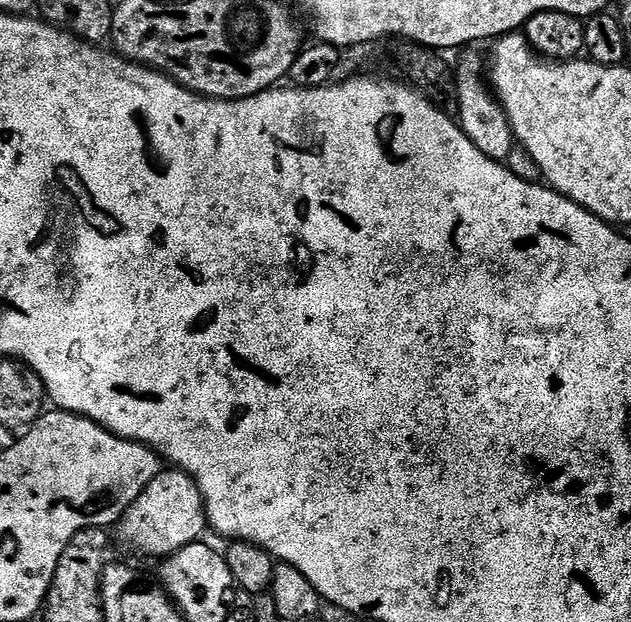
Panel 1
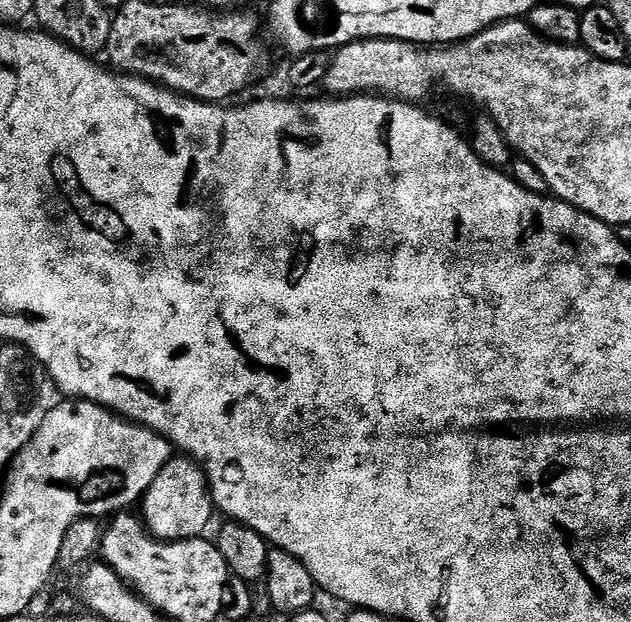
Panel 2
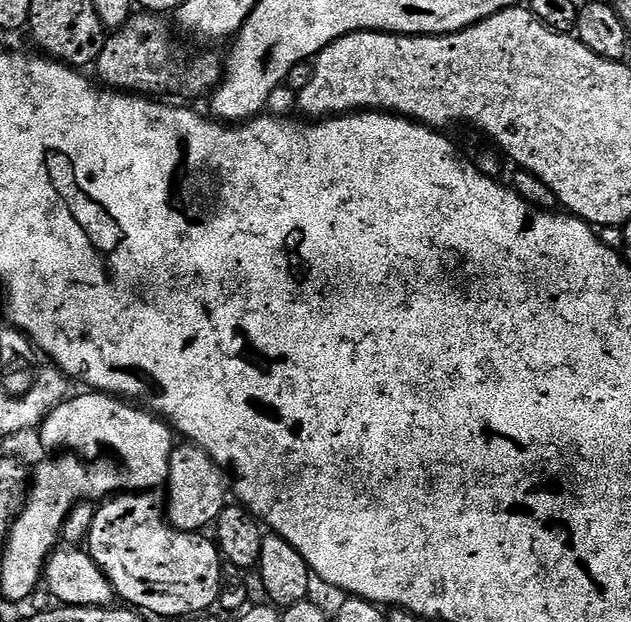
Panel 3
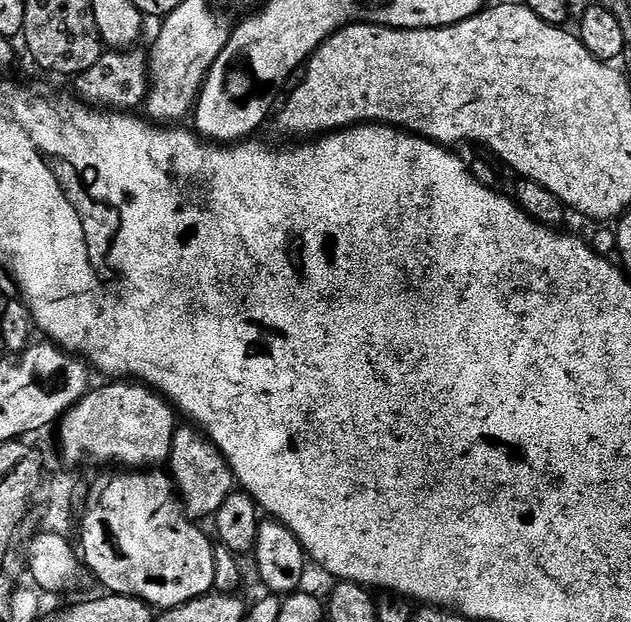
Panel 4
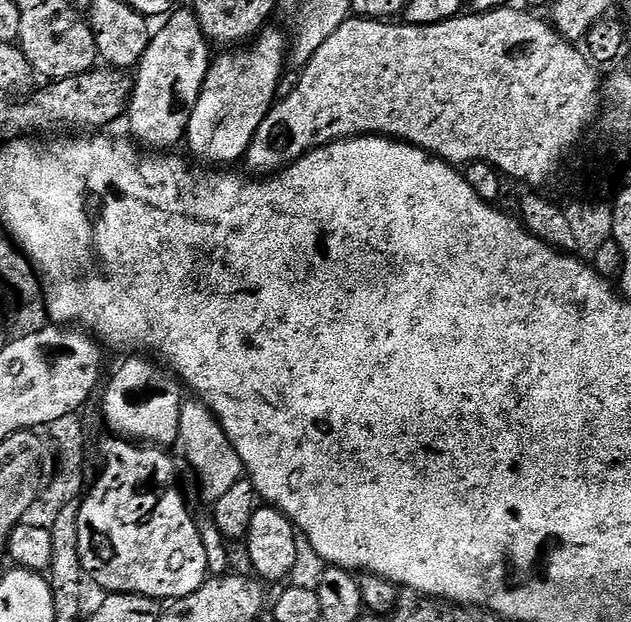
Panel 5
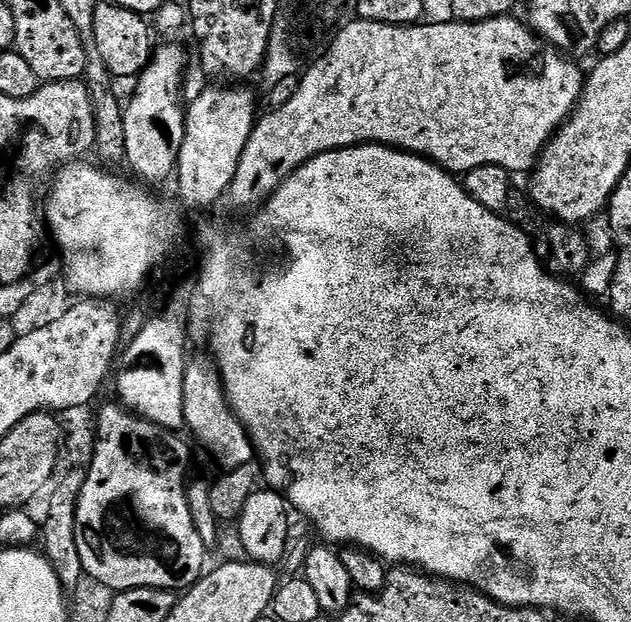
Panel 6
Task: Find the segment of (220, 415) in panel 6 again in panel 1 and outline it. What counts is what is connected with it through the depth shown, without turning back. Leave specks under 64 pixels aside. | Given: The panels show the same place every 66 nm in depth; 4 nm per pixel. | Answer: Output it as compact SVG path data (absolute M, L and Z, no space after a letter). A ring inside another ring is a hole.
M178 468L161 470L146 490L124 511L118 521L120 536L136 552L144 556L173 556L178 550L197 543L208 528L204 515L204 499L198 486Z

